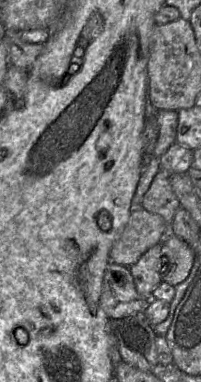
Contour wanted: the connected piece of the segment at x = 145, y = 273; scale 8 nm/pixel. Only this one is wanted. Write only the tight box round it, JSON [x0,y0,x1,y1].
[129,241,163,299]

